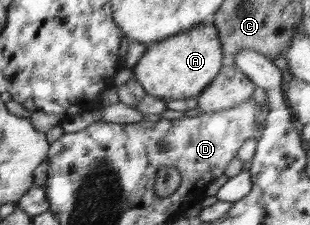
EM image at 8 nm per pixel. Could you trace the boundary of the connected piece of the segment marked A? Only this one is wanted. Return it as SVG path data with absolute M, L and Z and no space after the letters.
M213 22L193 27L191 31L173 35L161 42L150 44L143 57L134 65L135 79L151 96L164 101L197 97L220 73L223 41Z

